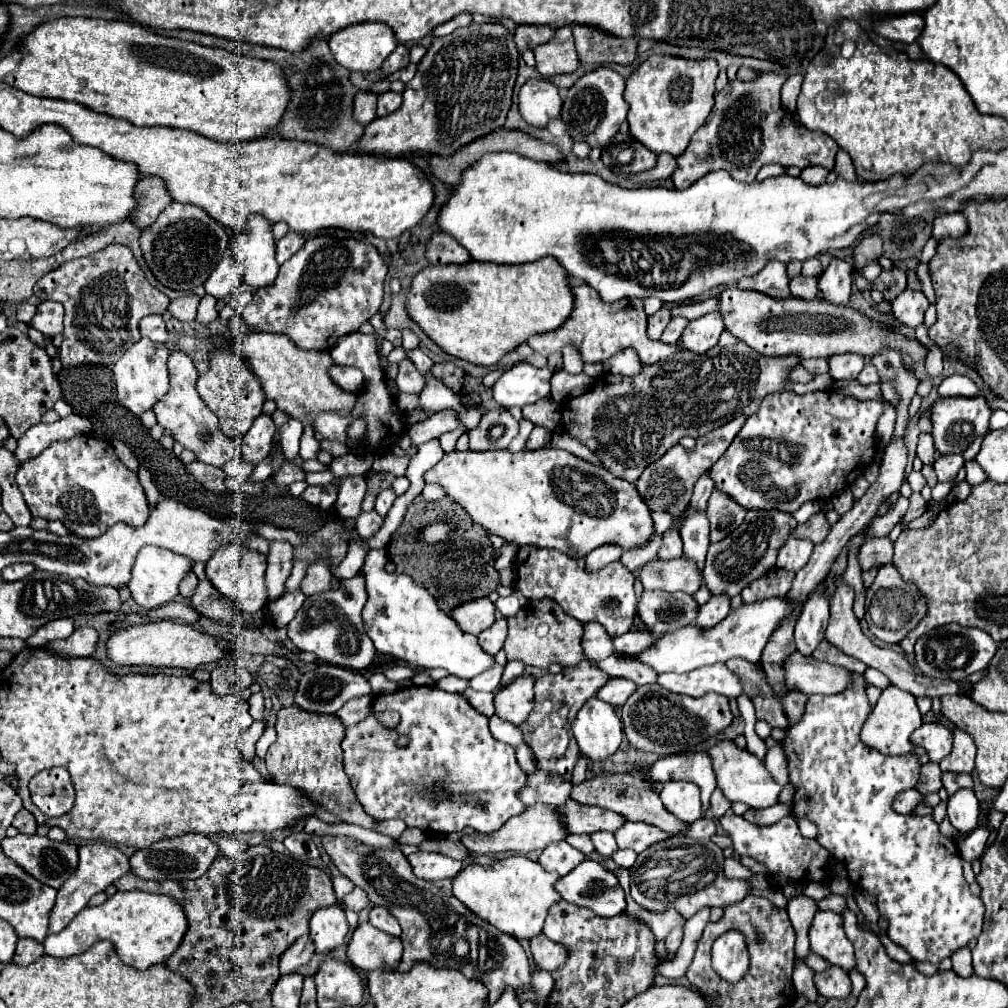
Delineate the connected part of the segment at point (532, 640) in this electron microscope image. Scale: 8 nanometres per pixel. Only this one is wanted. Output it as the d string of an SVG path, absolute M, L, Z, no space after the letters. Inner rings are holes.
M543 598L537 602L527 602L519 614L507 618L509 622L509 634L505 640L505 654L507 660L521 660L523 664L537 666L537 668L549 668L551 664L563 664L573 666L583 658L581 652L581 634L583 624L571 616L565 614L565 610L551 598ZM539 624L547 624L549 632L545 636L537 636Z

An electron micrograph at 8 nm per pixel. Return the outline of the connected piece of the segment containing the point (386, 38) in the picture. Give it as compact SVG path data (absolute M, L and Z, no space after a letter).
M365 22L347 26L329 38L335 60L355 72L375 72L383 60L397 48L395 34L383 22Z

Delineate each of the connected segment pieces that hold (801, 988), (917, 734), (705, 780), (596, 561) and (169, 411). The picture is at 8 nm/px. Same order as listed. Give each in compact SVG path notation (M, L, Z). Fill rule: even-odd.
M797 960L795 962L795 972L793 972L793 984L795 984L795 990L799 996L803 996L807 1002L815 1002L819 992L817 992L817 986L813 982L813 972L807 968L805 962Z
M923 724L911 734L911 742L915 746L923 746L931 762L941 762L941 758L951 752L953 732L943 728L941 724Z
M691 752L691 754L677 754L655 760L647 774L655 782L667 782L667 780L685 780L697 784L701 792L701 804L703 814L709 810L709 798L713 794L715 786L715 772L711 770L711 758L707 758L705 752Z
M617 544L597 546L595 550L591 550L591 554L587 554L587 570L599 570L599 568L619 560L621 552L623 552L623 548L619 548Z
M173 352L169 356L167 368L169 368L169 392L153 406L157 422L167 432L171 432L171 438L175 442L181 442L185 450L195 452L197 460L205 464L223 466L227 460L239 458L239 446L241 446L239 440L233 440L221 432L217 416L205 406L205 402L197 394L197 388L195 388L197 370L193 366L193 360L187 354Z

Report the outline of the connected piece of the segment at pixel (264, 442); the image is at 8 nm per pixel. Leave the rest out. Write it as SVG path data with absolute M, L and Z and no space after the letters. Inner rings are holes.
M261 414L259 418L255 418L255 424L247 432L247 436L243 438L241 458L253 466L263 462L269 456L273 434L275 434L275 424L273 424L271 416Z

